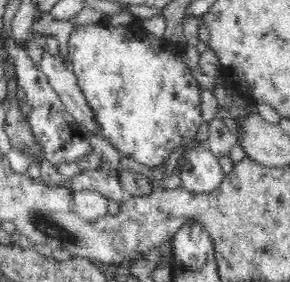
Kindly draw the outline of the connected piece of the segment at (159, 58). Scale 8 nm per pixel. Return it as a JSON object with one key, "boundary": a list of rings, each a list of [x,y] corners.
{"boundary":[[[136,23],[121,26],[121,29],[106,29],[93,24],[79,26],[72,31],[68,47],[70,69],[88,108],[94,114],[99,136],[118,151],[120,158],[132,157],[148,169],[160,169],[170,161],[178,147],[197,136],[202,122],[201,86],[186,65],[190,56],[187,50],[163,37],[147,34]]]}

